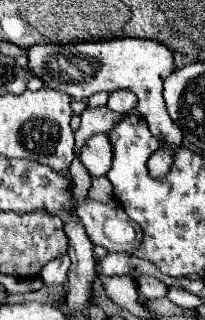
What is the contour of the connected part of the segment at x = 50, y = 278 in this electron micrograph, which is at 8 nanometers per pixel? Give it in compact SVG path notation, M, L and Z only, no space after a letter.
M57 257L41 269L41 279L45 281L45 285L63 285L67 279L69 265L71 265L69 257Z

